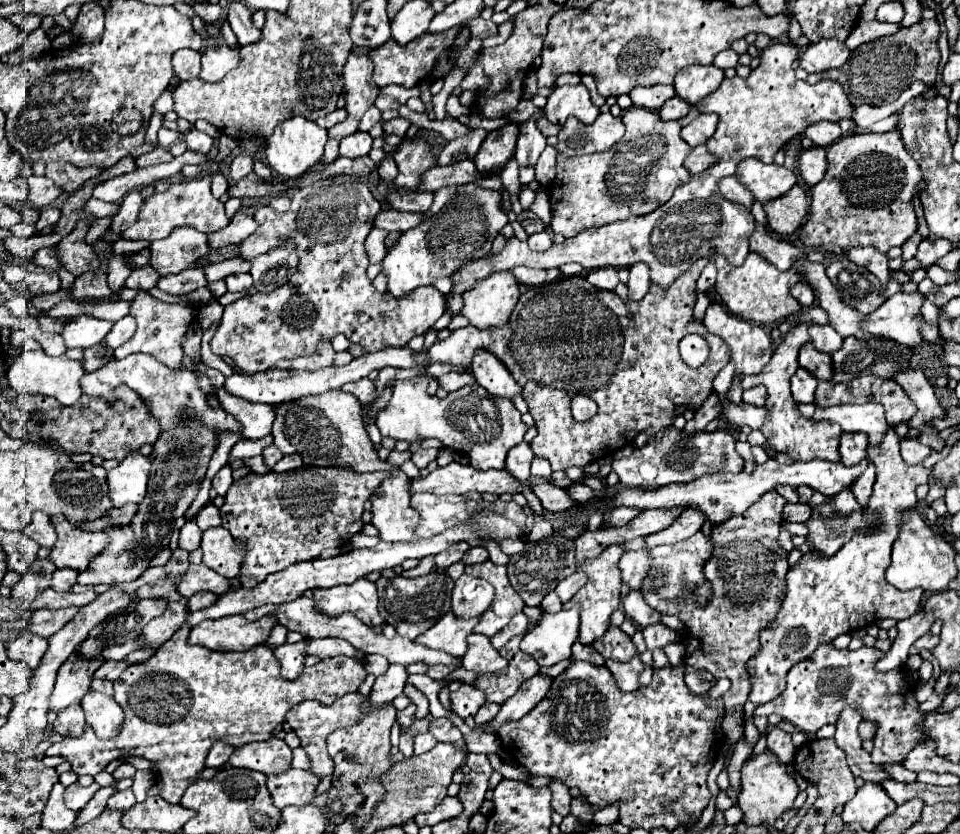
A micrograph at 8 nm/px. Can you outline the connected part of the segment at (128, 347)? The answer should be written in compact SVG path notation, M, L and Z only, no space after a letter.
M139 290L137 296L131 300L129 314L137 320L137 332L123 346L115 348L115 358L121 360L129 354L143 352L143 354L153 356L155 360L159 360L167 368L179 370L181 364L183 364L183 354L185 354L181 344L183 344L183 338L185 338L189 326L195 320L195 308L189 306L189 304L181 304L181 302L179 304L169 304L169 302L163 302L155 296L151 296L145 290Z

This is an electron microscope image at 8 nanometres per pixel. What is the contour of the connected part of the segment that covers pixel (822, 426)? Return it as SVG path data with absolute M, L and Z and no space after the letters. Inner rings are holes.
M795 324L793 330L775 348L775 354L769 360L769 364L759 374L745 376L741 386L743 386L743 390L747 390L749 386L765 386L767 388L765 408L767 408L769 414L765 418L765 424L763 424L761 432L765 434L767 446L769 446L771 452L785 452L793 460L821 458L821 460L829 460L829 462L839 462L839 438L841 438L843 430L839 430L839 426L829 424L829 422L815 422L813 418L805 418L797 410L797 404L795 404L795 400L793 400L793 396L789 392L789 378L799 368L799 364L797 364L799 348L805 342L809 342L809 334L807 334L809 326L811 324Z

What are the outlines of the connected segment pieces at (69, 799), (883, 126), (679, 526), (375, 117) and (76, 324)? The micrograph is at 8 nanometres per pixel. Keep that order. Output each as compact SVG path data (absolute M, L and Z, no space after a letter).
M93 782L91 786L73 784L73 786L69 786L69 788L65 790L65 804L67 804L71 810L79 812L79 810L85 808L85 804L93 798L93 794L95 794L99 788L101 788L101 786L99 786L97 782Z
M891 114L889 118L885 118L885 120L881 120L881 122L875 122L875 126L871 126L869 132L885 134L885 132L889 132L889 130L895 130L897 122L899 122L899 120L897 120L897 114Z
M695 508L683 510L683 514L667 530L649 534L645 538L645 542L647 542L649 548L659 546L659 544L677 544L677 542L693 536L695 532L699 532L705 520L707 520L707 516L703 512L699 512L699 510L695 510Z
M371 106L371 108L363 114L363 118L361 118L361 122L359 122L359 130L369 132L371 126L373 126L375 122L379 122L379 120L381 120L381 112L379 112L379 108L377 108L377 106Z
M79 316L65 326L61 336L67 348L91 348L107 336L111 326L113 322L107 320L99 320L93 316Z

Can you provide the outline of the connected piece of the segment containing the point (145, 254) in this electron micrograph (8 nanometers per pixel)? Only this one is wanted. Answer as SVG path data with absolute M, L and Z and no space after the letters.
M144 248L143 250L133 254L130 259L126 260L126 262L129 262L129 264L133 266L132 269L135 269L137 267L142 267L149 264L150 256L149 248Z

